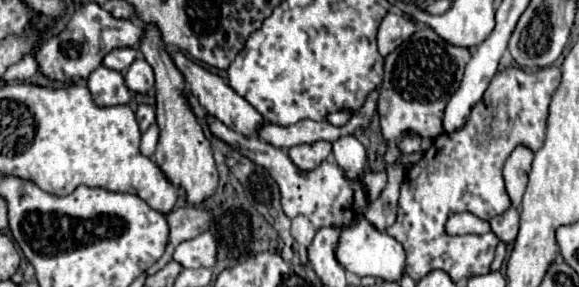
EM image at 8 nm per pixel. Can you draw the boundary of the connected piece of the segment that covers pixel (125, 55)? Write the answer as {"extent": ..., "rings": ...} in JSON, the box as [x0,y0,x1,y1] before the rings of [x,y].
{"extent":[104,48,136,70],"rings":[[[116,48],[110,54],[106,54],[104,58],[104,66],[108,66],[110,70],[126,70],[136,58],[136,50],[134,48]]]}

